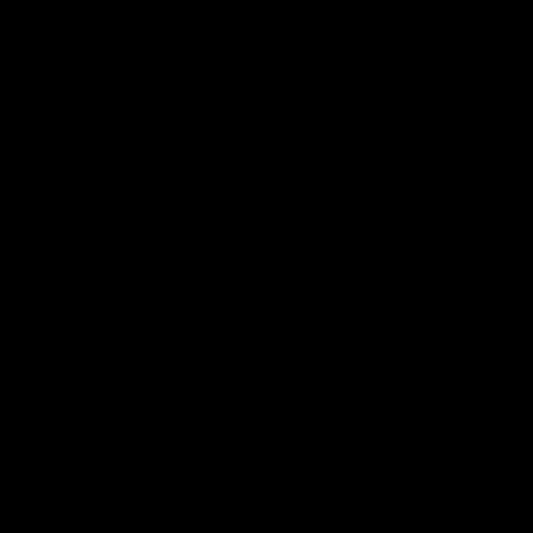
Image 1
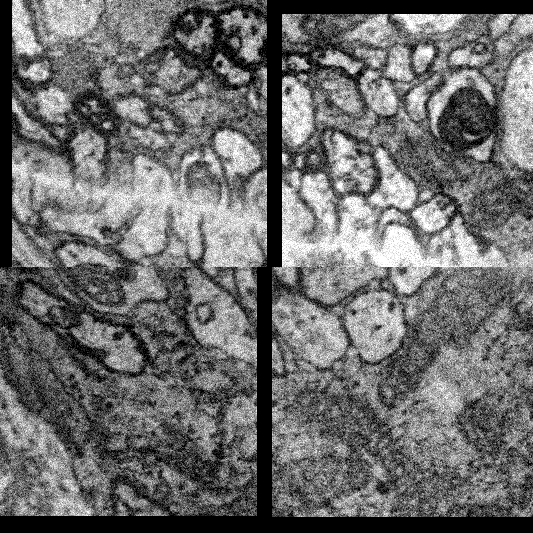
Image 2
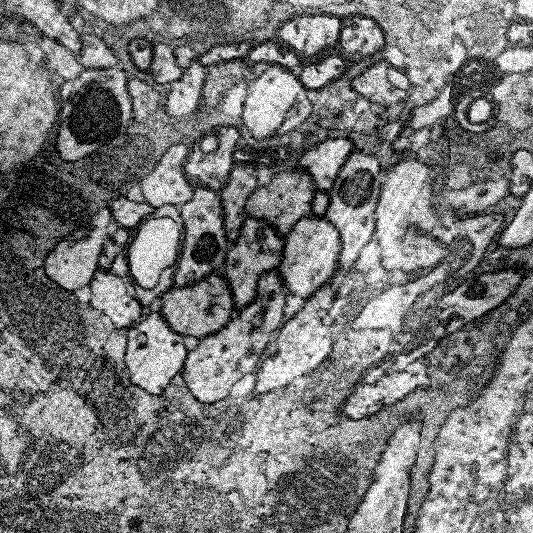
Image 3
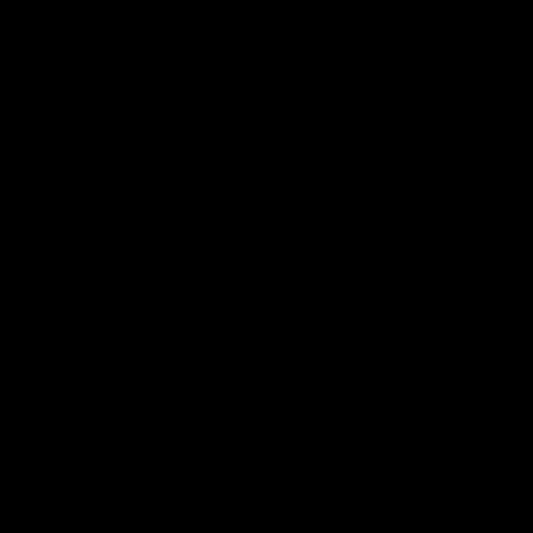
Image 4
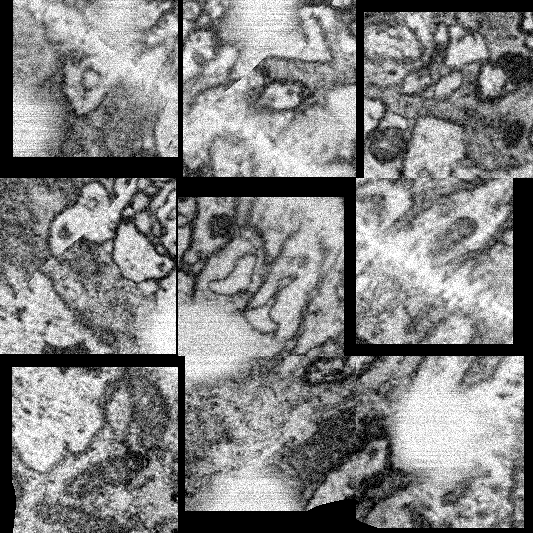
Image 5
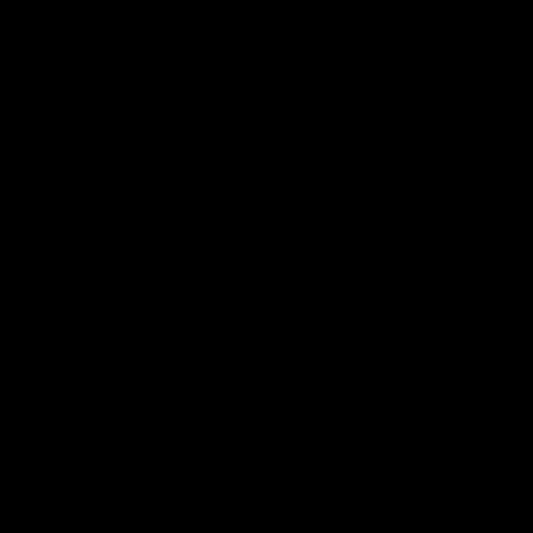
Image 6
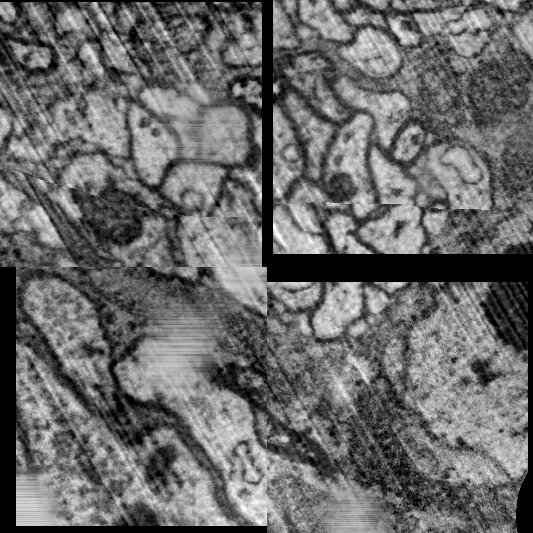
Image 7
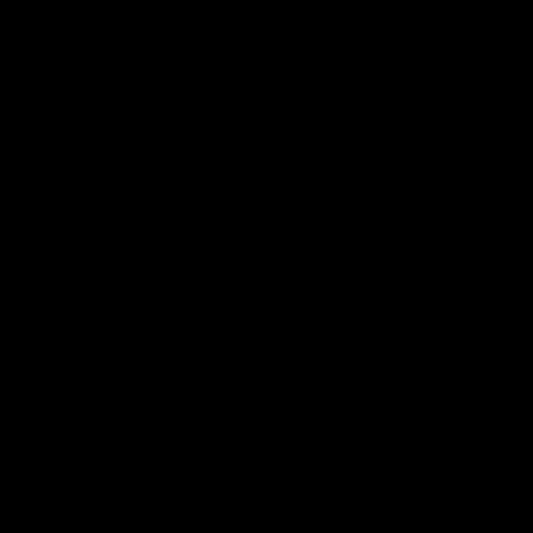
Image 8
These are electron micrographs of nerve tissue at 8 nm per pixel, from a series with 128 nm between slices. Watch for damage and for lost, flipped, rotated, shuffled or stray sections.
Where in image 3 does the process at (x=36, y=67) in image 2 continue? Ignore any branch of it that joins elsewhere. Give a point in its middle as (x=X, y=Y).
(x=520, y=34)

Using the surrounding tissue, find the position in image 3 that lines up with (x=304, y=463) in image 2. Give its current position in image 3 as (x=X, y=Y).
(x=221, y=501)

